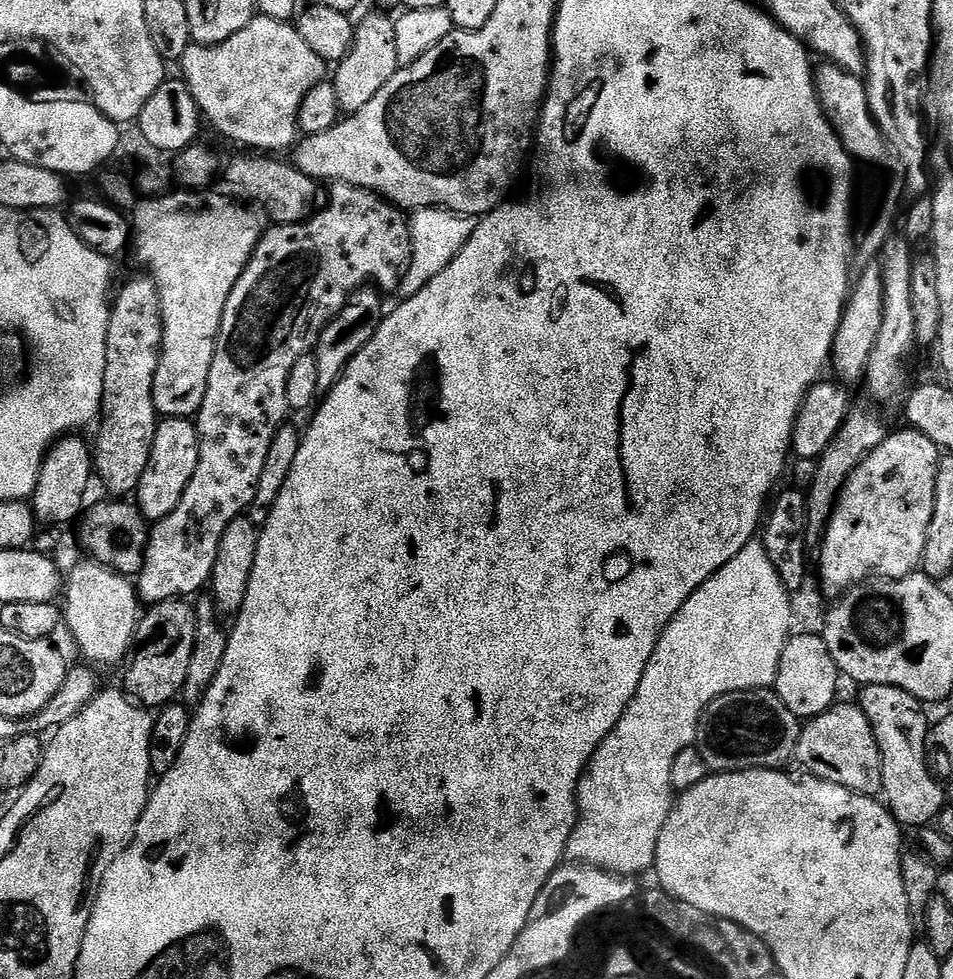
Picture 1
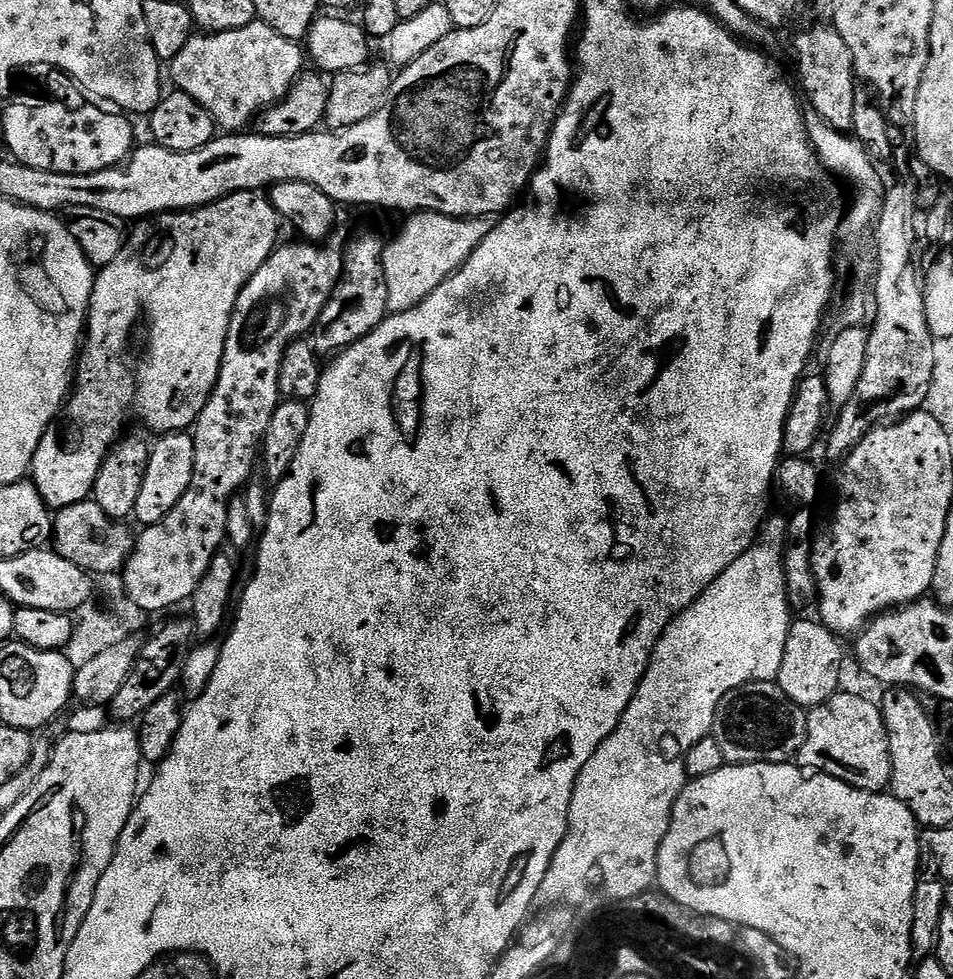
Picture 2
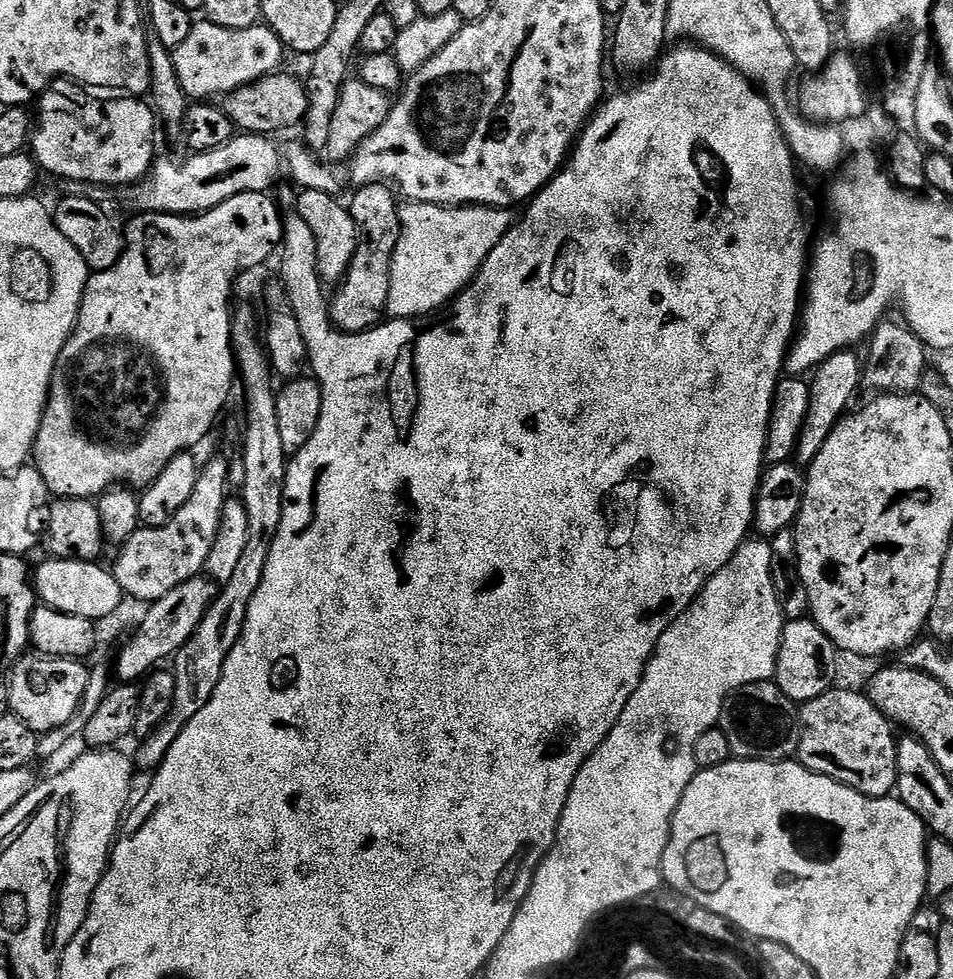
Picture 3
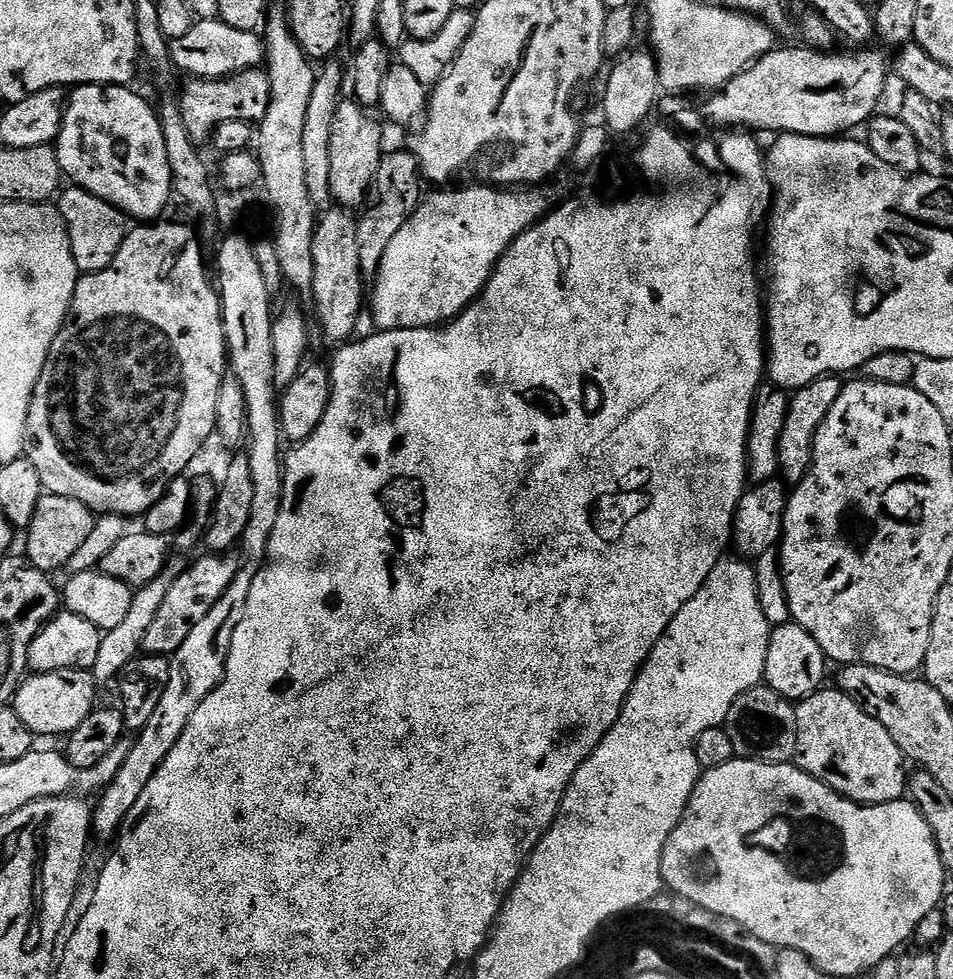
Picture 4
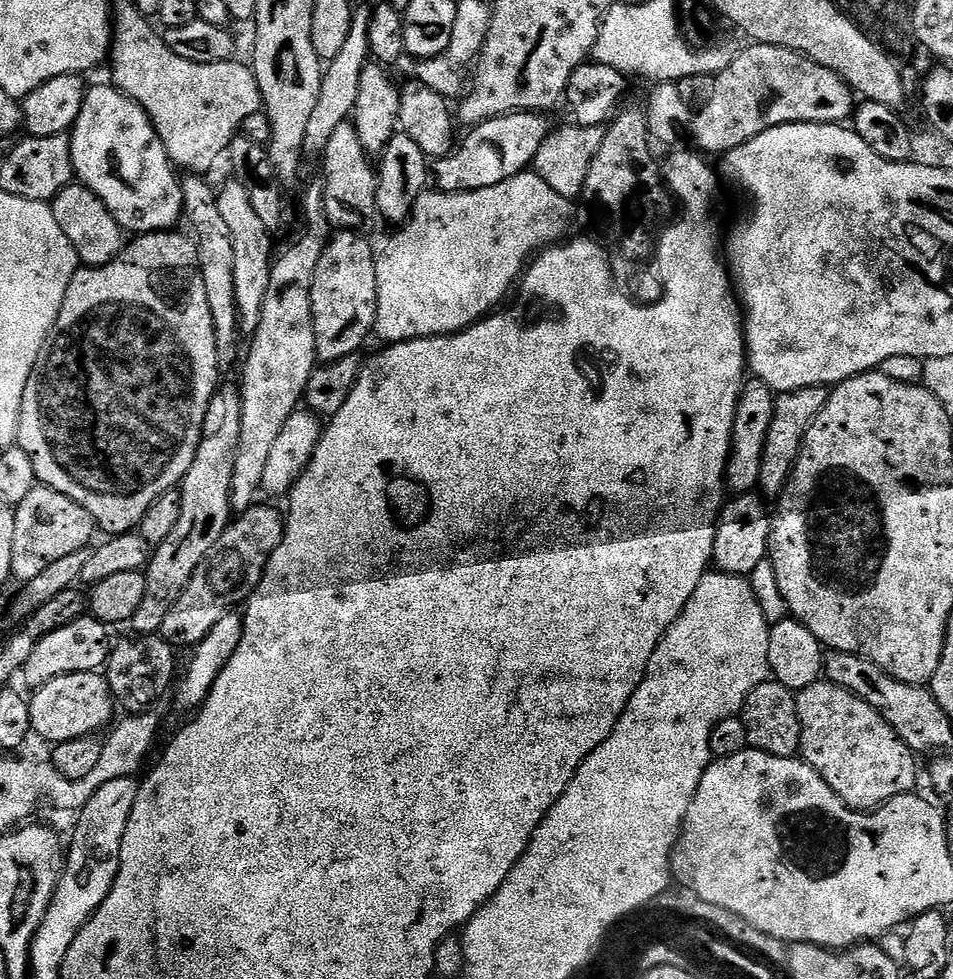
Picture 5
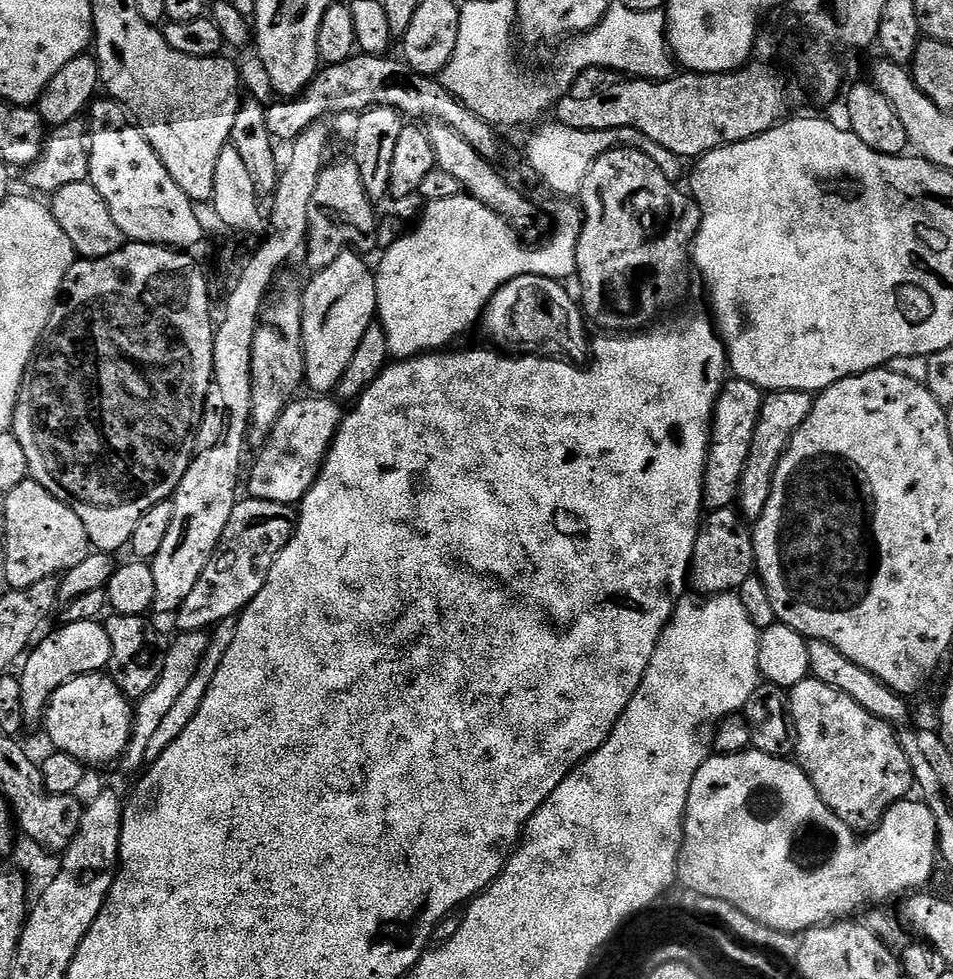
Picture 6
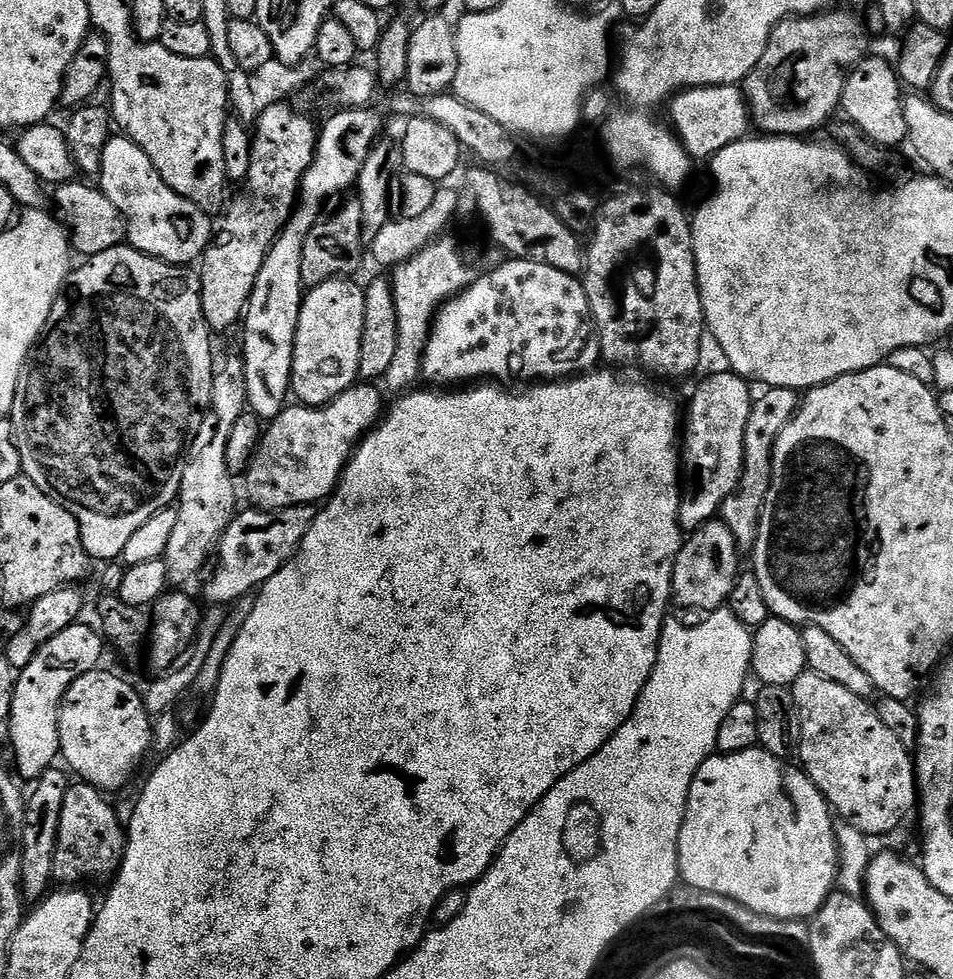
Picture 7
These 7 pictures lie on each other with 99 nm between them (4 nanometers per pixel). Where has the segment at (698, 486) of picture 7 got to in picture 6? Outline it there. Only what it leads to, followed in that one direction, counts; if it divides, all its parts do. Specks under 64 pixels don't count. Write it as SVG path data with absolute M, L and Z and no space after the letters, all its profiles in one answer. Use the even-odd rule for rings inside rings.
M739 378L729 379L723 390L720 391L720 396L716 400L716 413L712 416L712 444L708 447L708 461L706 462L706 474L704 475L704 502L709 509L731 508L737 503L740 483L746 470L754 432L762 414L764 398L765 393L758 386Z

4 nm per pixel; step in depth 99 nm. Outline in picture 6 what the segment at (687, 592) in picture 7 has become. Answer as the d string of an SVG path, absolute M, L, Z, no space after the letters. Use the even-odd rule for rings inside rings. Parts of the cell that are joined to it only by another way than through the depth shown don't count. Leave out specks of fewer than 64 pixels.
M735 507L717 508L707 517L696 539L692 555L690 584L705 597L718 596L722 592L735 593L756 572L756 551L752 541L753 529L749 521Z

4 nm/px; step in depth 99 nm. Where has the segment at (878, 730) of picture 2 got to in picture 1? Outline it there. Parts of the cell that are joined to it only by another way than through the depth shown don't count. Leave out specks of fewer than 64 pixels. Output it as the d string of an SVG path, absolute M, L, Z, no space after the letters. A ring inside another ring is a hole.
M837 702L832 707L827 708L820 716L811 717L801 727L795 759L800 760L801 766L808 771L805 773L811 774L815 779L829 780L838 786L846 786L852 792L861 792L864 796L876 796L884 786L882 782L882 758L876 735L866 718L866 714L856 702L852 702L852 704Z

